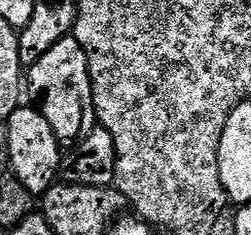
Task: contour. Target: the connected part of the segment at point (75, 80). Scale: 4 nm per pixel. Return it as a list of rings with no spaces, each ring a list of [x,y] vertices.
[[[69,34],[59,40],[36,65],[26,72],[26,92],[33,96],[35,107],[40,109],[42,118],[50,122],[50,130],[60,139],[65,149],[71,150],[81,144],[98,126],[96,107],[92,97],[90,66],[82,46],[75,35]]]

